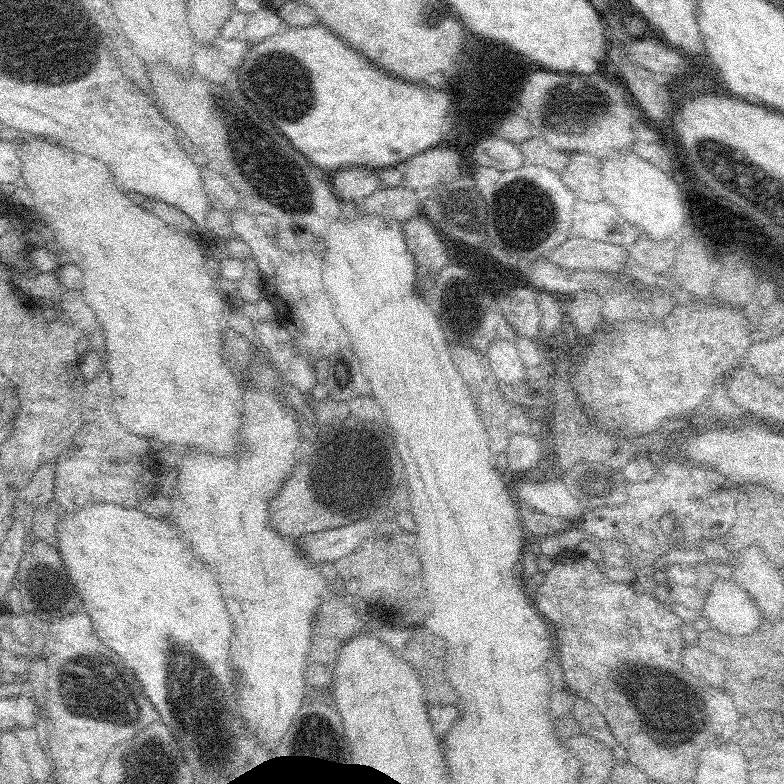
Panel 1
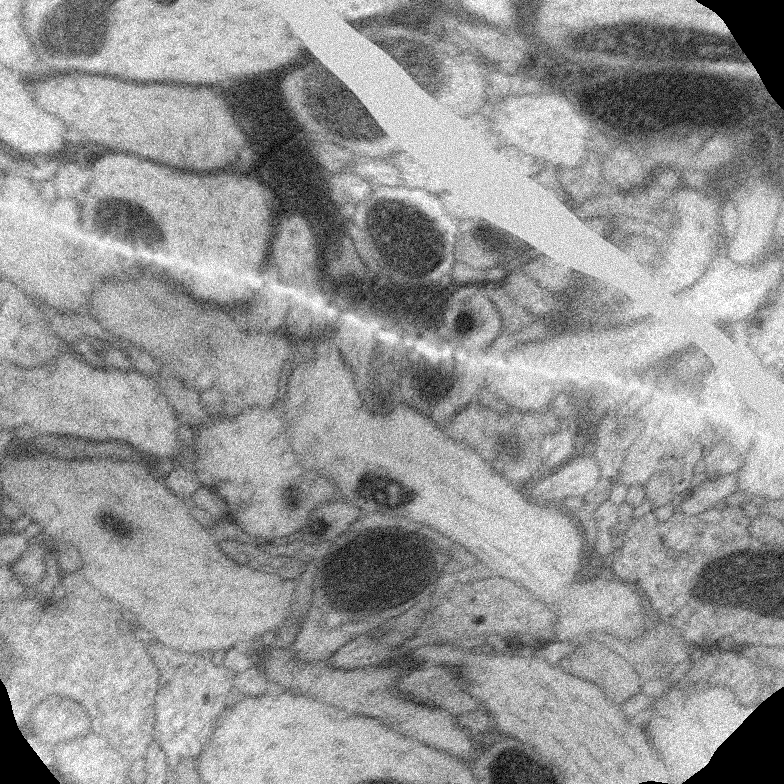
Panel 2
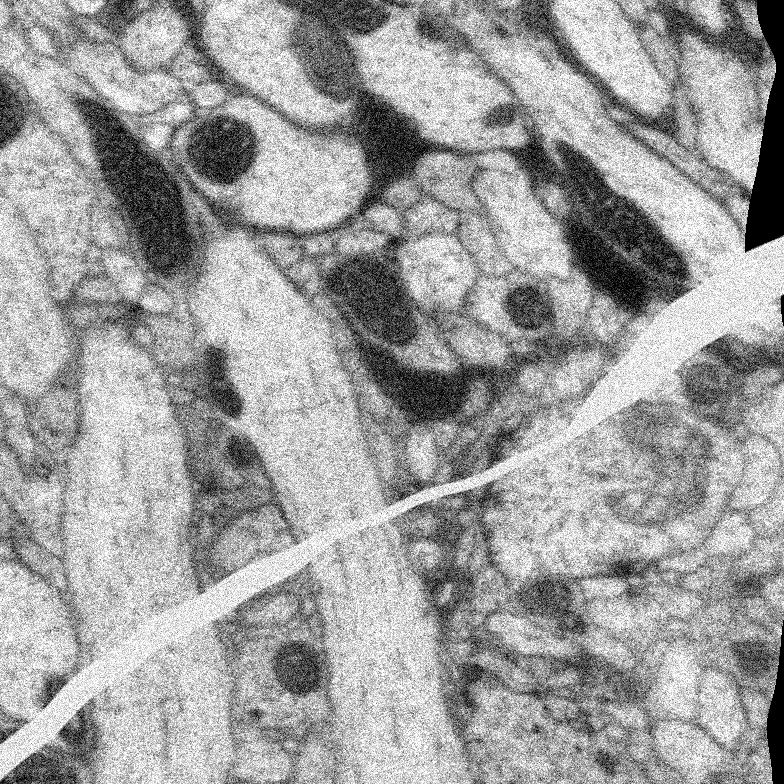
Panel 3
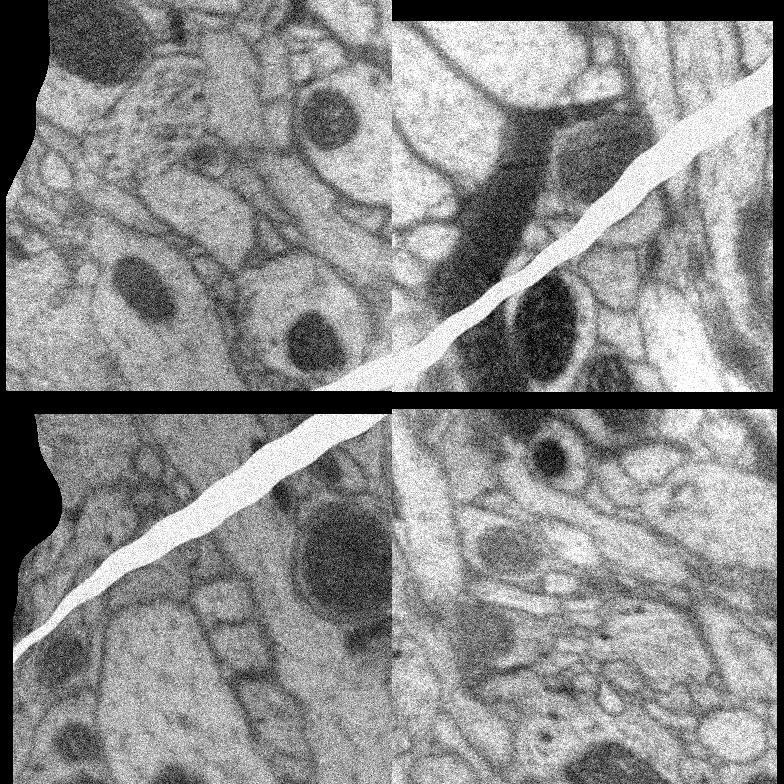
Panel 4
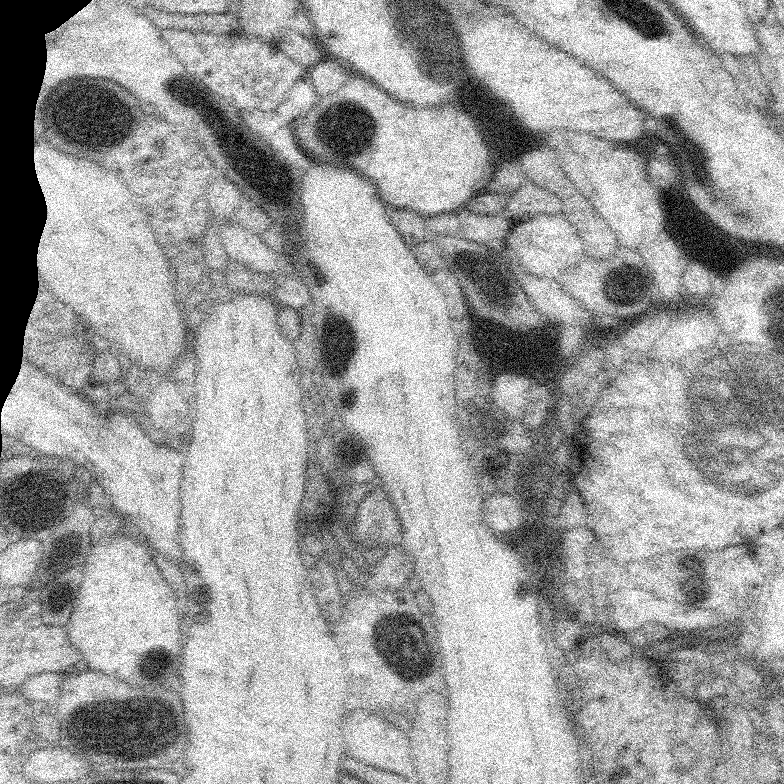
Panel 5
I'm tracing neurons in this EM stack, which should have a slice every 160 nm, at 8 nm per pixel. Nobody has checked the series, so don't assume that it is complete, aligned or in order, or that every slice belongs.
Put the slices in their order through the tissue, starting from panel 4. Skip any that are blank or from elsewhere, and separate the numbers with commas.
4, 2, 1, 3, 5

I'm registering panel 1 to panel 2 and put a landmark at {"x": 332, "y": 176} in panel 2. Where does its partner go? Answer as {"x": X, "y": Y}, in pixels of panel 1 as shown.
{"x": 509, "y": 147}

